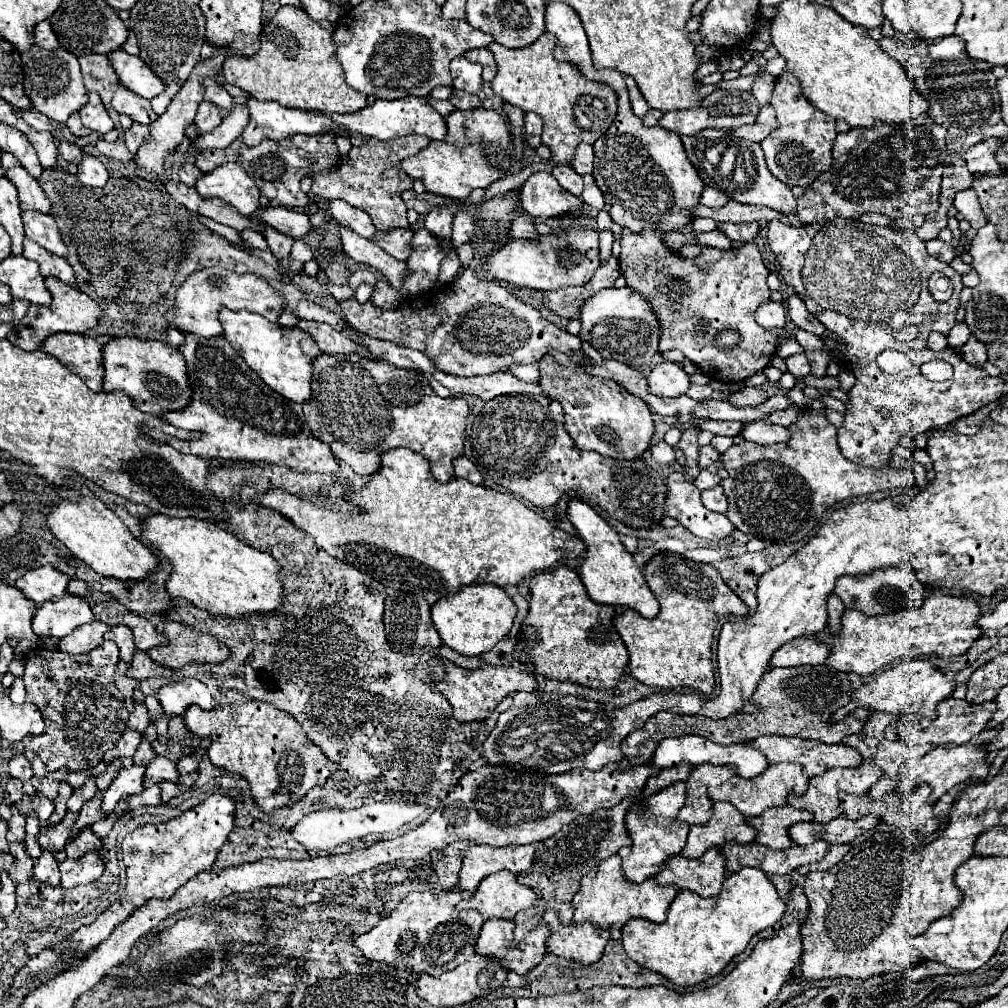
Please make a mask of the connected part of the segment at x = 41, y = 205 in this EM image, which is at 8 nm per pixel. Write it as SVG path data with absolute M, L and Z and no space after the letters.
M4 153L2 155L2 167L6 169L6 177L18 187L20 205L24 211L38 211L38 213L50 213L50 201L38 181L16 161L14 155Z

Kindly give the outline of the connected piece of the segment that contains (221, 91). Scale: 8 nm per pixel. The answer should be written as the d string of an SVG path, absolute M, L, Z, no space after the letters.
M204 77L204 89L206 89L206 93L204 93L204 99L206 101L210 101L212 105L216 105L218 109L230 109L230 105L232 105L232 99L230 99L230 95L226 93L226 89L222 87L222 85L218 85L212 77Z

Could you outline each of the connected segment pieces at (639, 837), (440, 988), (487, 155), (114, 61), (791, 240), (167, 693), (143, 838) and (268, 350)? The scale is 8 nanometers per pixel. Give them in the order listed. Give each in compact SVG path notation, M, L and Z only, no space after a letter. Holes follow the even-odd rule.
M674 783L668 789L662 789L640 801L634 801L630 805L624 821L626 821L626 831L632 839L632 847L622 849L618 853L622 857L622 873L624 873L626 881L630 881L630 883L646 881L648 877L654 877L662 869L662 865L668 857L680 855L680 851L686 845L686 835L690 829L688 823L682 823L676 819L684 801L686 801L684 783ZM652 865L658 869L652 869Z
M472 955L466 963L462 963L460 967L442 973L440 977L430 977L430 975L420 975L418 979L418 987L416 993L428 1001L434 1007L456 1007L462 1003L470 1003L474 999L486 997L488 993L496 991L504 979L506 979L508 971L502 967L500 961L496 959L488 959L488 957L480 957L480 955Z
M486 109L454 111L446 123L446 139L432 141L426 149L402 161L402 169L412 179L422 179L426 191L450 199L464 199L474 189L486 189L492 181L508 173L512 137L508 121L500 113Z
M116 49L114 53L108 55L108 61L114 73L118 75L120 83L128 87L132 93L144 99L152 99L164 91L164 83L150 71L150 67L140 57Z
M780 221L768 223L768 243L772 253L776 255L782 267L782 279L796 289L800 299L806 303L808 311L816 315L826 329L844 341L844 355L850 359L852 373L858 381L858 387L850 389L850 401L846 403L848 413L844 415L844 425L838 429L838 445L842 455L864 467L886 467L890 463L890 451L900 443L900 439L910 433L912 437L920 433L928 433L932 429L940 429L960 417L966 417L988 403L996 401L1002 393L1004 381L1002 377L990 377L982 367L968 365L960 353L947 347L941 351L926 349L926 341L930 331L950 331L954 327L954 313L960 305L962 281L960 275L948 265L928 255L924 241L920 241L914 233L896 229L896 227L880 227L872 229L872 233L884 233L884 241L888 245L896 245L896 249L904 249L908 257L920 257L920 261L912 261L912 265L920 265L920 273L930 277L934 271L948 275L954 283L954 295L948 303L936 303L928 289L920 289L920 301L908 309L908 313L892 313L892 321L888 325L880 325L880 321L852 321L852 317L844 317L844 313L832 313L832 309L820 309L808 293L804 293L804 285L800 285L800 265L804 265L804 253L812 249L812 237L816 237L816 229L820 223L802 225L802 227L786 227ZM918 349L918 357L912 357L912 351ZM930 359L944 359L954 367L954 377L950 381L932 383L920 373L920 365Z
M184 679L174 685L164 685L156 699L160 701L166 715L182 715L188 707L198 705L200 709L216 709L216 703L212 701L212 695L204 683L198 679Z
M210 795L198 807L182 813L180 817L168 823L142 825L136 831L128 833L122 843L122 855L128 877L124 893L94 923L84 925L74 933L72 943L76 943L76 955L88 953L92 945L104 941L104 937L112 933L112 927L120 925L120 921L124 921L124 917L128 917L132 909L140 909L144 901L168 899L174 895L178 887L182 887L194 875L202 871L210 871L220 847L234 829L234 807L236 803L232 797Z
M220 311L220 323L224 327L226 341L240 353L240 357L248 363L252 371L276 393L282 397L306 403L312 397L312 359L322 355L316 341L298 329L298 343L296 343L296 327L282 327L280 323L272 323L258 313L252 311Z

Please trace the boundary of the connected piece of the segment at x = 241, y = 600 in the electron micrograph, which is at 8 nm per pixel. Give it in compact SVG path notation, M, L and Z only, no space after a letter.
M150 515L146 519L144 535L148 537L150 543L158 547L158 551L172 561L172 575L166 583L166 591L172 597L182 597L190 601L192 605L208 611L212 617L230 617L230 619L246 619L248 615L276 615L282 609L282 581L278 577L280 565L278 561L262 551L256 551L250 545L244 545L238 541L232 533L224 531L222 527L208 523L208 521L198 521L198 519L176 519L168 515Z

